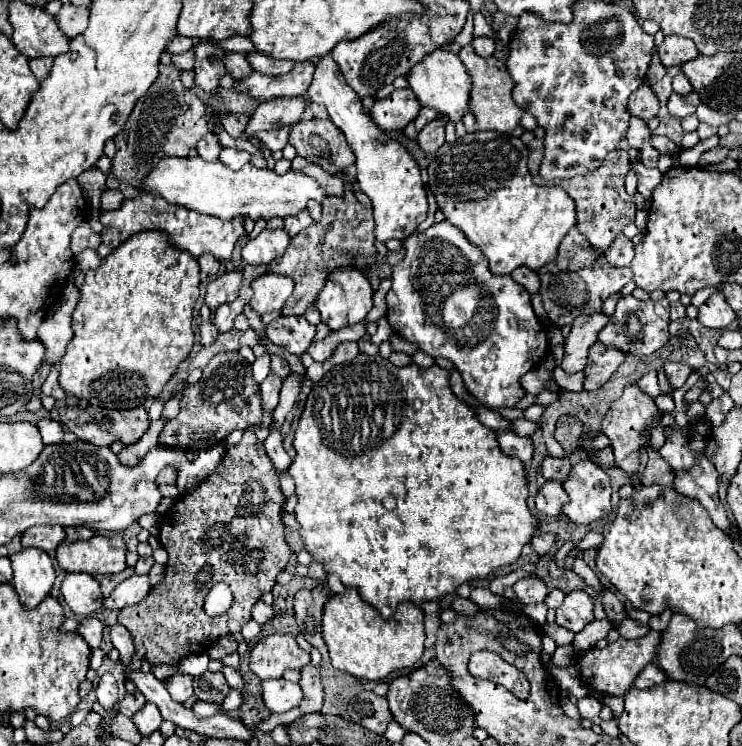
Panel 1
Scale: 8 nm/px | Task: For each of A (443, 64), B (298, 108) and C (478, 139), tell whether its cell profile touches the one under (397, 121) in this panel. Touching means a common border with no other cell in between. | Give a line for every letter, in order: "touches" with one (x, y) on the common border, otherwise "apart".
A: touches (415, 95)
B: apart
C: apart

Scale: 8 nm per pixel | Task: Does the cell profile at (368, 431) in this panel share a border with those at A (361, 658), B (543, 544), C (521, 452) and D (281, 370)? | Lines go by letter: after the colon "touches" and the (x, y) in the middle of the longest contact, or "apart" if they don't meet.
A: touches (376, 608)
B: touches (532, 536)
C: touches (506, 454)
D: apart

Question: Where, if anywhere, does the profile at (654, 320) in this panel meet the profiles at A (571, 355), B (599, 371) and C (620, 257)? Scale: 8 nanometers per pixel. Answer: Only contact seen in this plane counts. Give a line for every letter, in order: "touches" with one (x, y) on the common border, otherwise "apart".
A: touches (603, 327)
B: touches (611, 346)
C: apart

